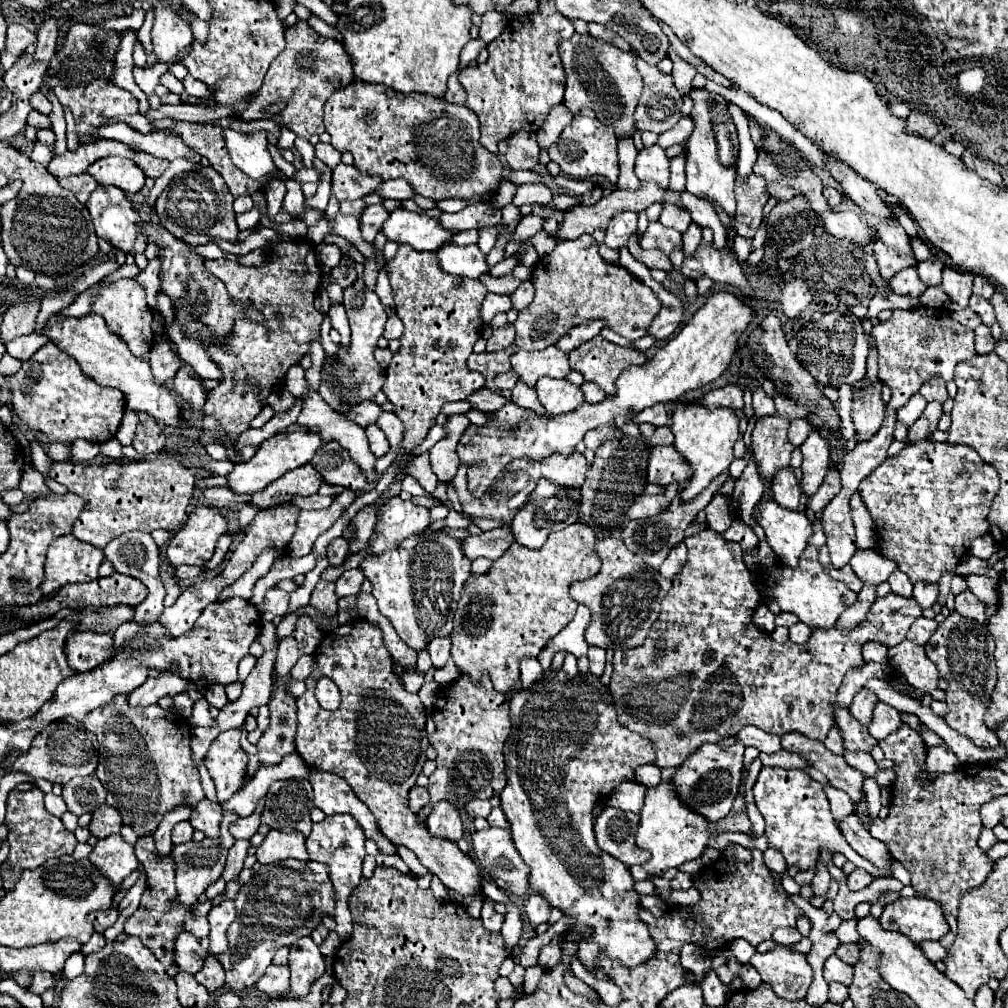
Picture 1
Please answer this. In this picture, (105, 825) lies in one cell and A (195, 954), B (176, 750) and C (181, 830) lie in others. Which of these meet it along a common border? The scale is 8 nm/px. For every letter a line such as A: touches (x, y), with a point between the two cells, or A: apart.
A: apart
B: touches (116, 811)
C: apart

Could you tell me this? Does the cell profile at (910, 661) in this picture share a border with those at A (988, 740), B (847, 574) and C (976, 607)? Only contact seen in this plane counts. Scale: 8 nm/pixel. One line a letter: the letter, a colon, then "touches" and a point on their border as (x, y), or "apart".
A: touches (931, 660)
B: apart
C: apart

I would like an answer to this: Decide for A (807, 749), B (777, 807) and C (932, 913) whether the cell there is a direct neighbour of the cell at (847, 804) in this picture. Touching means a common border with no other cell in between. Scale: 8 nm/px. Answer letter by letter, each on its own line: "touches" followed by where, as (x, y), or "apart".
A: touches (843, 790)
B: touches (829, 805)
C: apart

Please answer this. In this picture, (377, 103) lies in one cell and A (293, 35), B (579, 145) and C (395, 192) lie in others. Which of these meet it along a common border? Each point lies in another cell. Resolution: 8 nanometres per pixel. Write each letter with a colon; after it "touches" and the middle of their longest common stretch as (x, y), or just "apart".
A: touches (328, 98)
B: apart
C: touches (401, 178)

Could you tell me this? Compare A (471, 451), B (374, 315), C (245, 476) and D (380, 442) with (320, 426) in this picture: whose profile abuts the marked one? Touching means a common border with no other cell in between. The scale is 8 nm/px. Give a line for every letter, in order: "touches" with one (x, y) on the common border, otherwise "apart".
A: apart
B: touches (327, 403)
C: touches (311, 432)
D: touches (369, 443)

